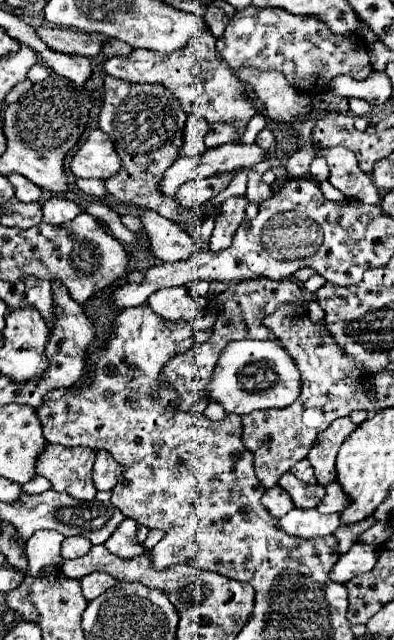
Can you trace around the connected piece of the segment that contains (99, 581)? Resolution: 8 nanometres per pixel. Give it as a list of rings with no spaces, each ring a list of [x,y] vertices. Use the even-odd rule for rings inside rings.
[[[94,572],[90,576],[84,576],[82,580],[82,594],[88,598],[88,600],[94,600],[96,596],[100,596],[102,592],[110,590],[112,586],[118,586],[120,582],[110,576],[110,574],[104,574],[104,572]]]

